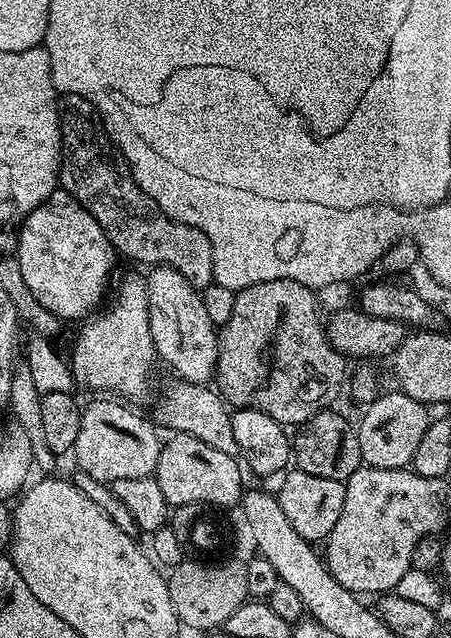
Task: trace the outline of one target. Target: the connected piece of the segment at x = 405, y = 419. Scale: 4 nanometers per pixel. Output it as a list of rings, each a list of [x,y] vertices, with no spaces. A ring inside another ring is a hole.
[[[380,392],[379,396],[362,410],[363,418],[357,421],[363,465],[383,469],[407,469],[411,464],[413,455],[417,455],[417,447],[421,444],[421,438],[425,436],[425,431],[430,427],[433,420],[432,414],[427,414],[427,411],[429,409],[426,404],[411,399],[409,395],[403,392]]]

